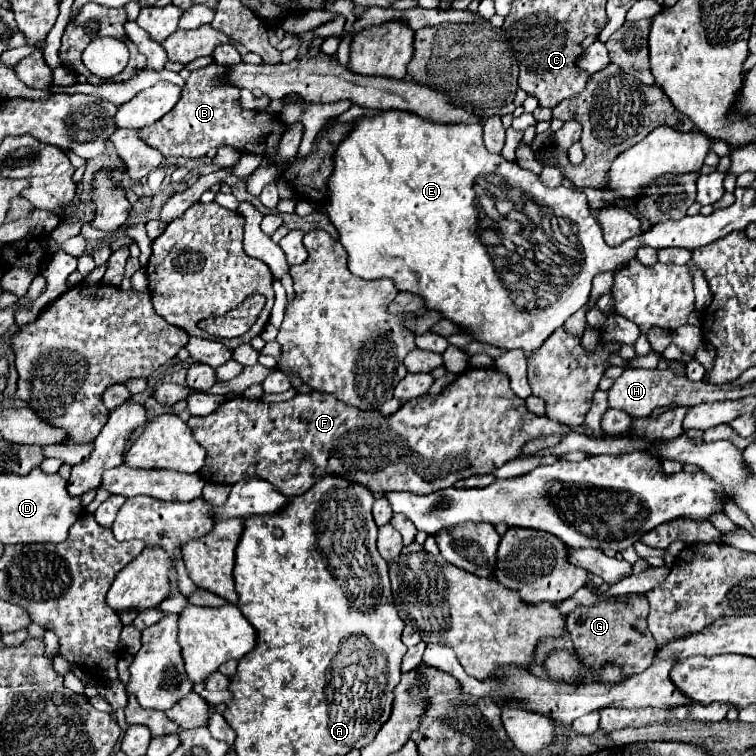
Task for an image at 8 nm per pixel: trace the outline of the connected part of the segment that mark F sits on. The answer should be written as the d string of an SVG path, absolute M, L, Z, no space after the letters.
M469 368L465 370L463 374L459 374L451 386L443 388L443 392L439 392L439 396L431 396L431 394L425 394L425 396L419 396L419 398L411 398L409 402L403 402L403 408L399 408L399 412L391 414L391 416L383 416L381 412L377 410L371 410L371 412L363 412L359 408L353 408L353 406L347 406L343 402L339 402L335 396L331 394L325 394L325 392L309 392L309 394L297 394L293 396L291 400L287 402L275 402L275 404L265 404L263 400L249 400L249 398L243 398L243 396L237 396L237 398L231 398L231 400L225 400L213 414L209 416L201 416L201 418L195 418L191 416L187 426L191 428L193 432L193 438L205 448L207 452L207 460L205 460L205 466L201 470L201 478L207 482L215 482L215 484L235 484L239 480L249 480L249 478L259 478L259 480L267 480L271 482L275 488L279 488L279 492L283 492L283 496L299 496L303 492L307 492L317 478L321 476L327 476L327 474L335 474L335 476L343 476L355 484L363 484L365 488L369 488L371 492L391 492L391 490L407 490L407 492L415 492L415 494L431 494L431 492L437 492L437 490L443 490L443 488L449 488L453 486L457 480L461 478L467 478L467 472L471 476L475 474L491 474L495 468L503 466L505 462L517 458L521 454L521 448L523 444L527 444L527 440L535 440L539 436L551 436L551 434L557 434L557 436L567 436L571 432L579 432L579 434L587 434L583 432L583 424L581 426L575 426L575 428L567 428L565 424L559 424L557 420L549 420L547 416L535 416L531 414L527 408L525 408L525 400L521 400L519 396L515 396L509 388L509 376L505 372L495 372L491 368Z

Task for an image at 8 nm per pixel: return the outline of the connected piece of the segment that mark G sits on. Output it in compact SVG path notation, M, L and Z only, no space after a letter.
M631 594L629 604L599 602L595 606L581 606L567 614L567 630L575 644L577 654L587 668L603 668L603 664L623 664L627 678L651 666L657 646L647 628L649 604L643 594Z

